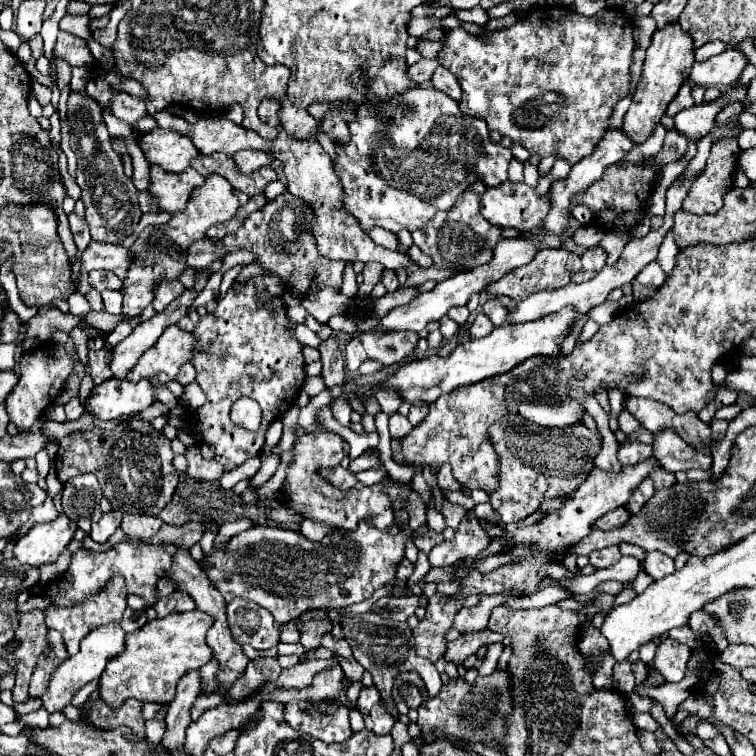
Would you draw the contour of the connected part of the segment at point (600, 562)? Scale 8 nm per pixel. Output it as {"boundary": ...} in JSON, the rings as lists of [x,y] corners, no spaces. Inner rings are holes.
{"boundary":[[[609,546],[609,548],[603,548],[603,550],[593,550],[591,556],[589,556],[589,562],[595,566],[595,568],[609,568],[611,564],[618,562],[622,554],[618,546]]]}

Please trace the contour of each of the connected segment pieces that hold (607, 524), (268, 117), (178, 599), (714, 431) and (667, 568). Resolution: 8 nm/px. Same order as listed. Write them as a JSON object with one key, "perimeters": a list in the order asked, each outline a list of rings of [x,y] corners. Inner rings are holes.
{"perimeters":[[[[621,506],[621,508],[611,510],[603,518],[599,518],[599,522],[595,522],[595,528],[599,528],[599,530],[613,530],[613,528],[623,526],[627,520],[629,520],[629,512]]],[[[265,98],[259,104],[259,118],[261,122],[265,122],[267,126],[279,126],[279,118],[277,118],[277,110],[279,110],[279,102],[273,98]]],[[[175,590],[171,596],[161,598],[161,600],[155,604],[155,610],[157,610],[159,618],[163,618],[163,616],[173,614],[173,612],[195,610],[195,602],[193,602],[193,598],[191,598],[187,592],[177,592],[177,590]]],[[[713,420],[711,422],[711,438],[715,438],[715,442],[721,442],[725,438],[729,422],[727,420]]],[[[647,552],[645,562],[643,562],[643,570],[647,574],[651,574],[655,580],[659,580],[665,574],[675,572],[675,564],[673,564],[673,560],[669,556],[665,556],[661,552]]]]}

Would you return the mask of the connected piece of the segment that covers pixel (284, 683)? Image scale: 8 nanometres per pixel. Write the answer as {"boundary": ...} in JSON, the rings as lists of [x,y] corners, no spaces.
{"boundary":[[[307,660],[307,662],[299,662],[297,666],[283,670],[281,676],[275,680],[275,686],[279,688],[307,688],[311,686],[311,680],[317,672],[335,666],[335,660]]]}

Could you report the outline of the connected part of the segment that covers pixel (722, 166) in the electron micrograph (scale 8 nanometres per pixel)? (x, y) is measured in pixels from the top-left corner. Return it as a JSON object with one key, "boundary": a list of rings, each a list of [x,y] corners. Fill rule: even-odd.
{"boundary":[[[737,140],[715,142],[703,174],[695,180],[683,210],[691,214],[715,214],[723,206],[723,196],[733,188],[733,172],[741,153]]]}

